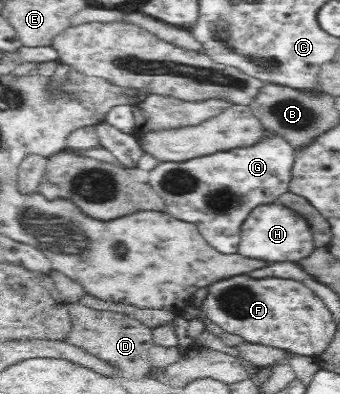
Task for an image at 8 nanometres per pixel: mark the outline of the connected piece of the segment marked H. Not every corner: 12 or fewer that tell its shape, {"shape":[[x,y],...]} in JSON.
{"shape":[[281,203],[257,205],[238,253],[272,262],[309,257],[307,219]]}

